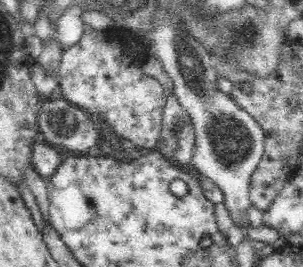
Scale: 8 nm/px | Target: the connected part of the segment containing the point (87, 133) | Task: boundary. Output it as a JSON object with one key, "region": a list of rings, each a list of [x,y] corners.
{"region":[[[58,95],[52,101],[42,101],[38,128],[45,140],[76,155],[97,149],[100,129],[96,120],[81,106]]]}

